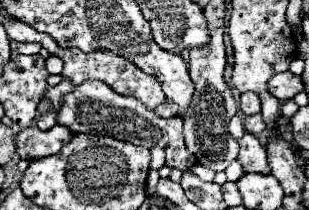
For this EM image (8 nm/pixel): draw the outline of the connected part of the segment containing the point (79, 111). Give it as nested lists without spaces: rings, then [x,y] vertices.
[[[83,82],[63,98],[63,106],[57,114],[57,122],[67,126],[73,134],[77,132],[87,132],[87,134],[97,134],[97,136],[111,136],[123,142],[131,142],[135,146],[163,146],[165,150],[165,164],[171,168],[179,170],[189,170],[197,158],[193,152],[187,150],[185,140],[183,140],[183,120],[181,116],[163,120],[155,116],[153,110],[147,110],[137,98],[129,98],[123,94],[113,92],[105,82]]]

